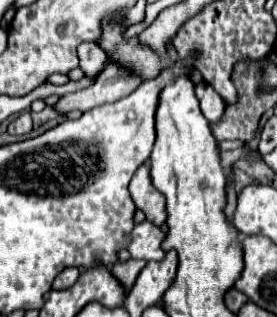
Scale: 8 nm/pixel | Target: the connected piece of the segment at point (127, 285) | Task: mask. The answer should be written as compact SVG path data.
M118 261L116 265L110 267L110 273L118 279L118 283L124 287L124 291L128 293L132 289L132 283L136 281L136 277L140 275L140 271L144 269L144 261Z

